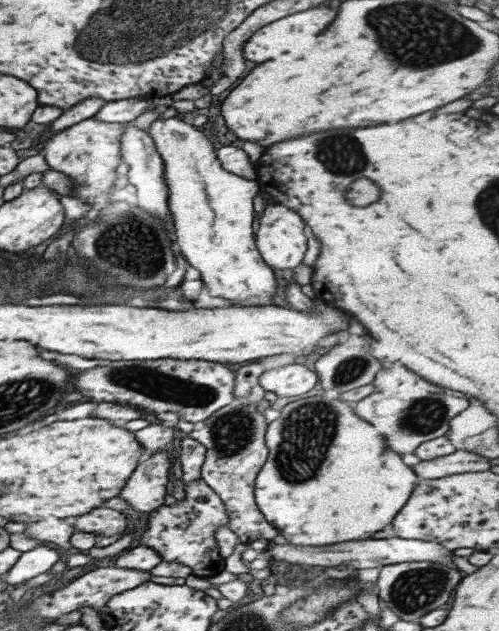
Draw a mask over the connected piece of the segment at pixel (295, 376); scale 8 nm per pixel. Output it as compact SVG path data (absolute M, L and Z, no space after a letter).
M288 364L259 376L260 386L278 396L300 396L318 384L318 375L300 364Z

